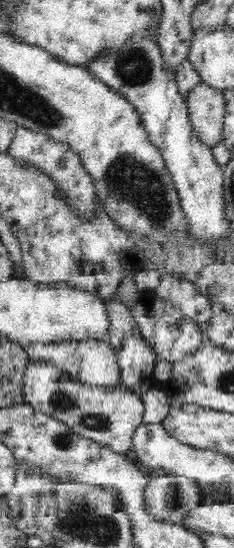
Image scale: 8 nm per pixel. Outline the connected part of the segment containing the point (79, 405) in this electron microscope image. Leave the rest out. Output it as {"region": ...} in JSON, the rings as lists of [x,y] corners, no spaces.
{"region":[[[33,361],[28,367],[25,375],[25,385],[23,385],[24,403],[65,422],[71,430],[79,432],[79,435],[87,436],[89,439],[94,439],[107,447],[111,447],[111,449],[121,455],[129,455],[132,435],[135,433],[135,428],[139,427],[139,424],[143,422],[145,415],[145,404],[143,403],[142,395],[133,390],[133,388],[123,387],[120,381],[114,386],[98,386],[79,382],[67,374],[66,377],[59,375],[59,379],[53,381],[51,377],[43,375],[45,373],[45,371],[41,371],[43,367],[45,365],[41,363],[41,367],[39,367],[37,361]]]}

